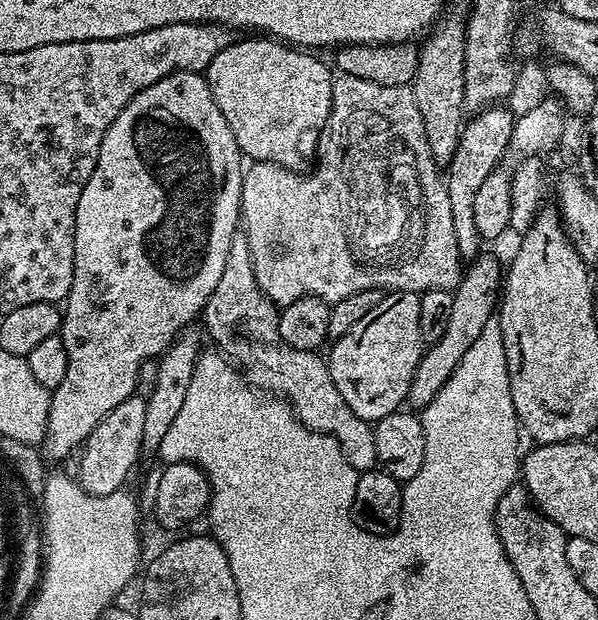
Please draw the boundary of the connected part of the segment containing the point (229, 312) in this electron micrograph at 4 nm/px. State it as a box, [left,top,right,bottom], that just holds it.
[201,237,377,473]

